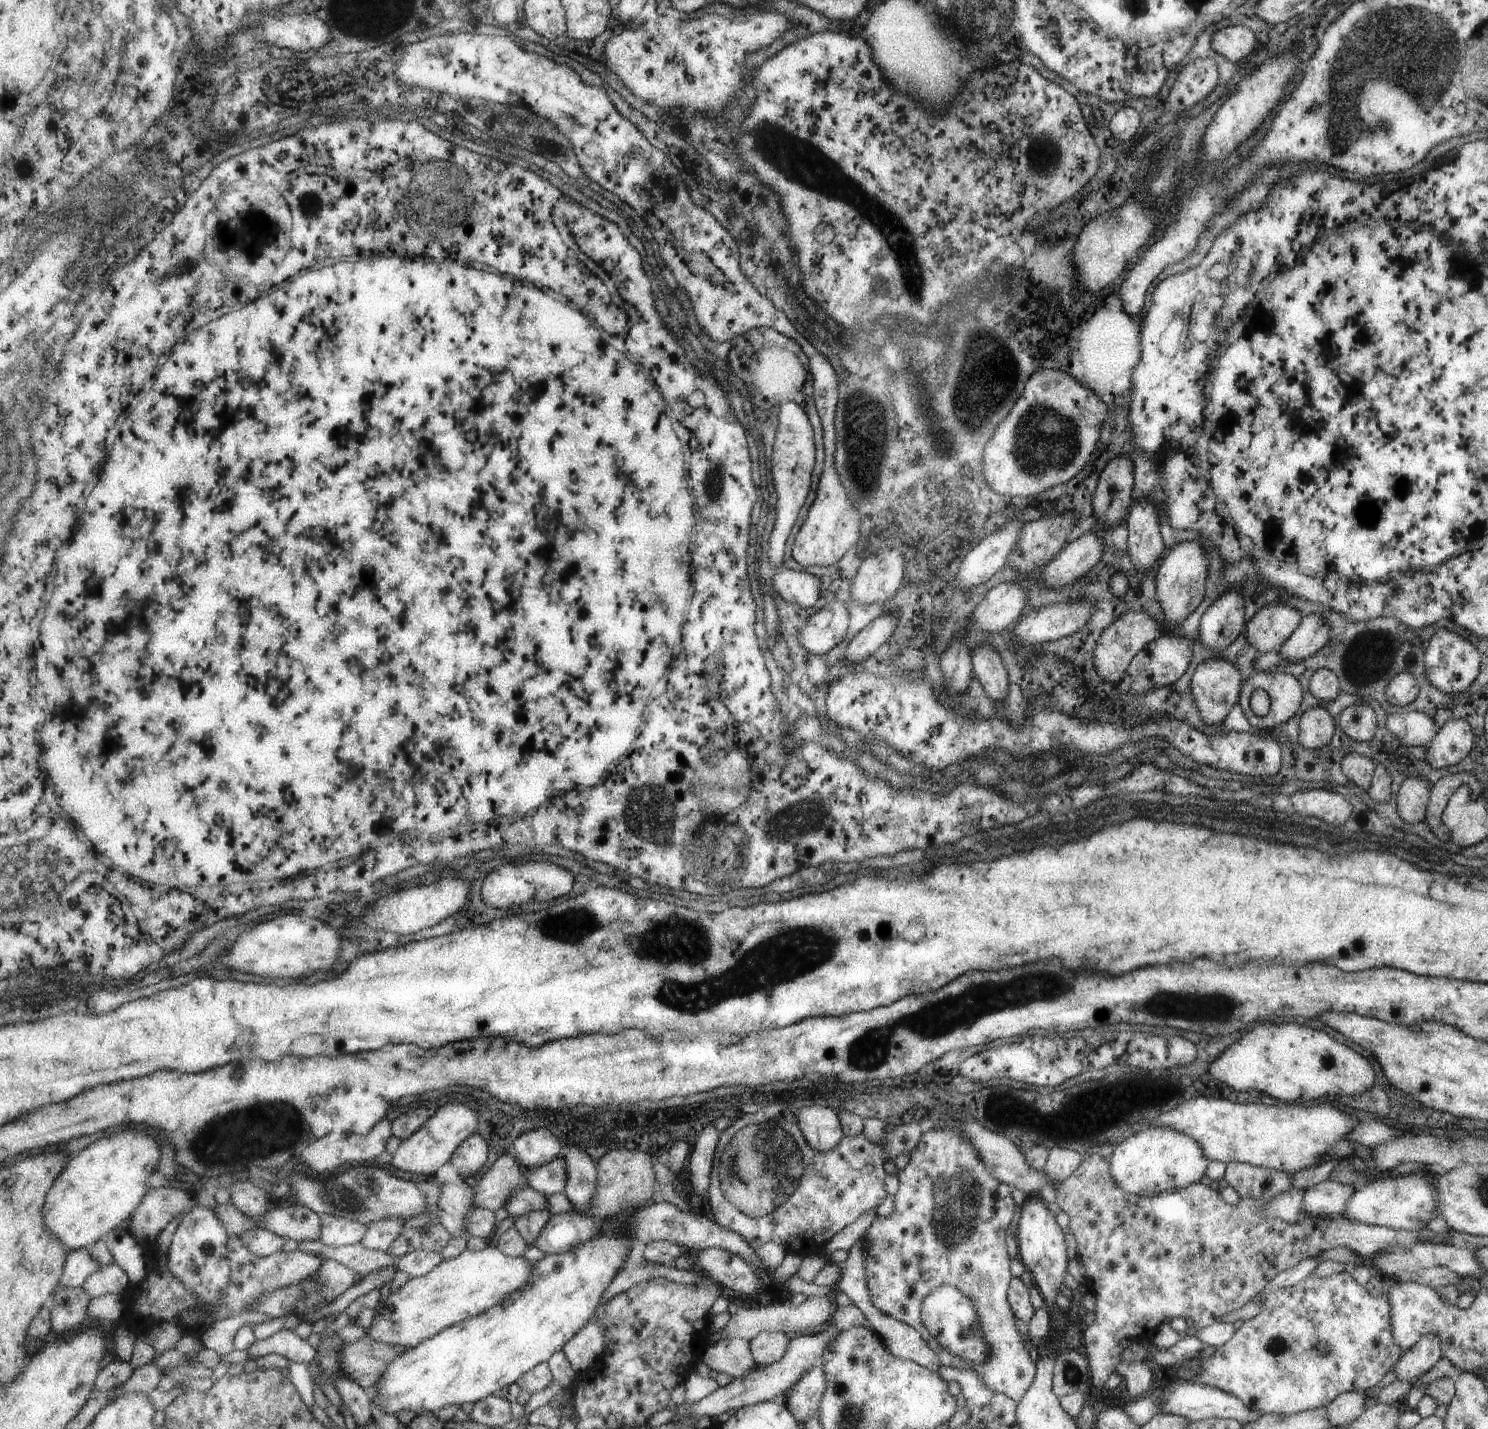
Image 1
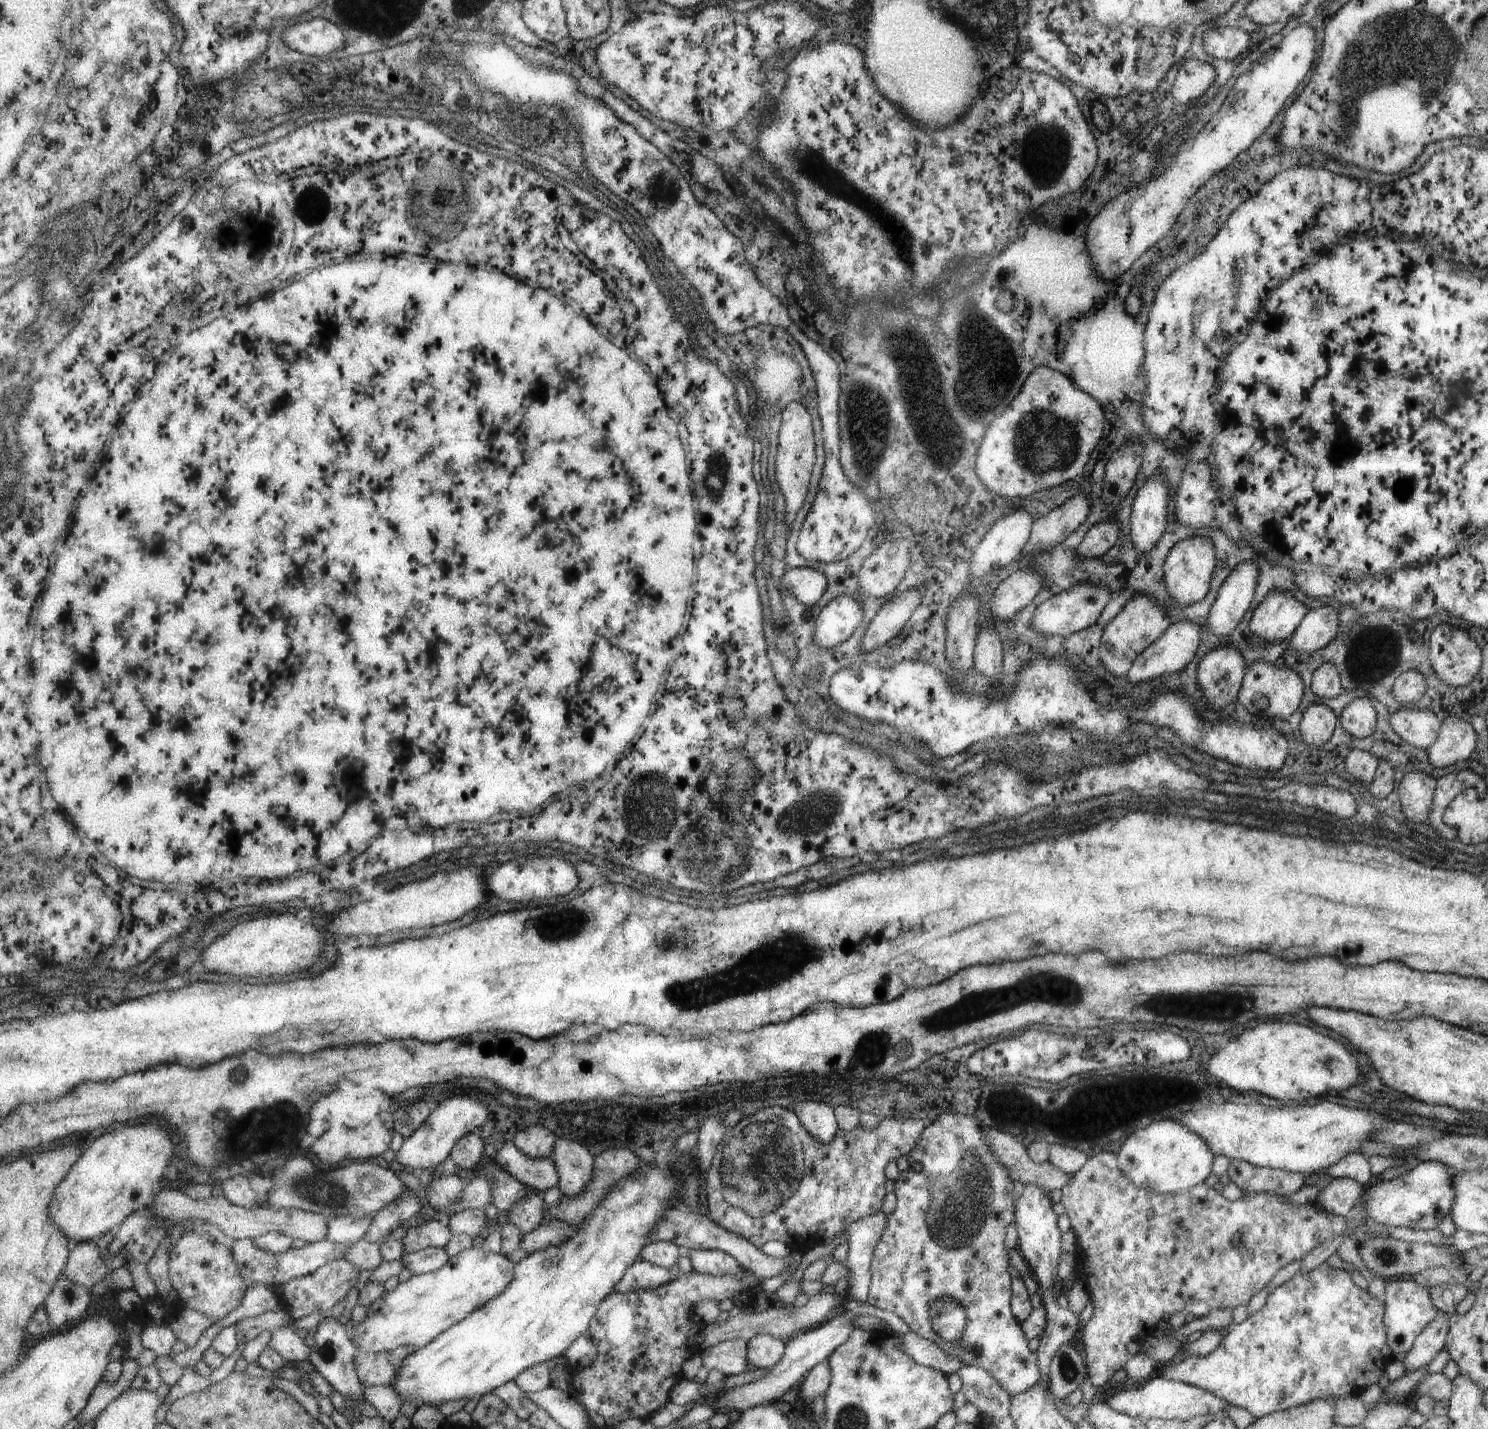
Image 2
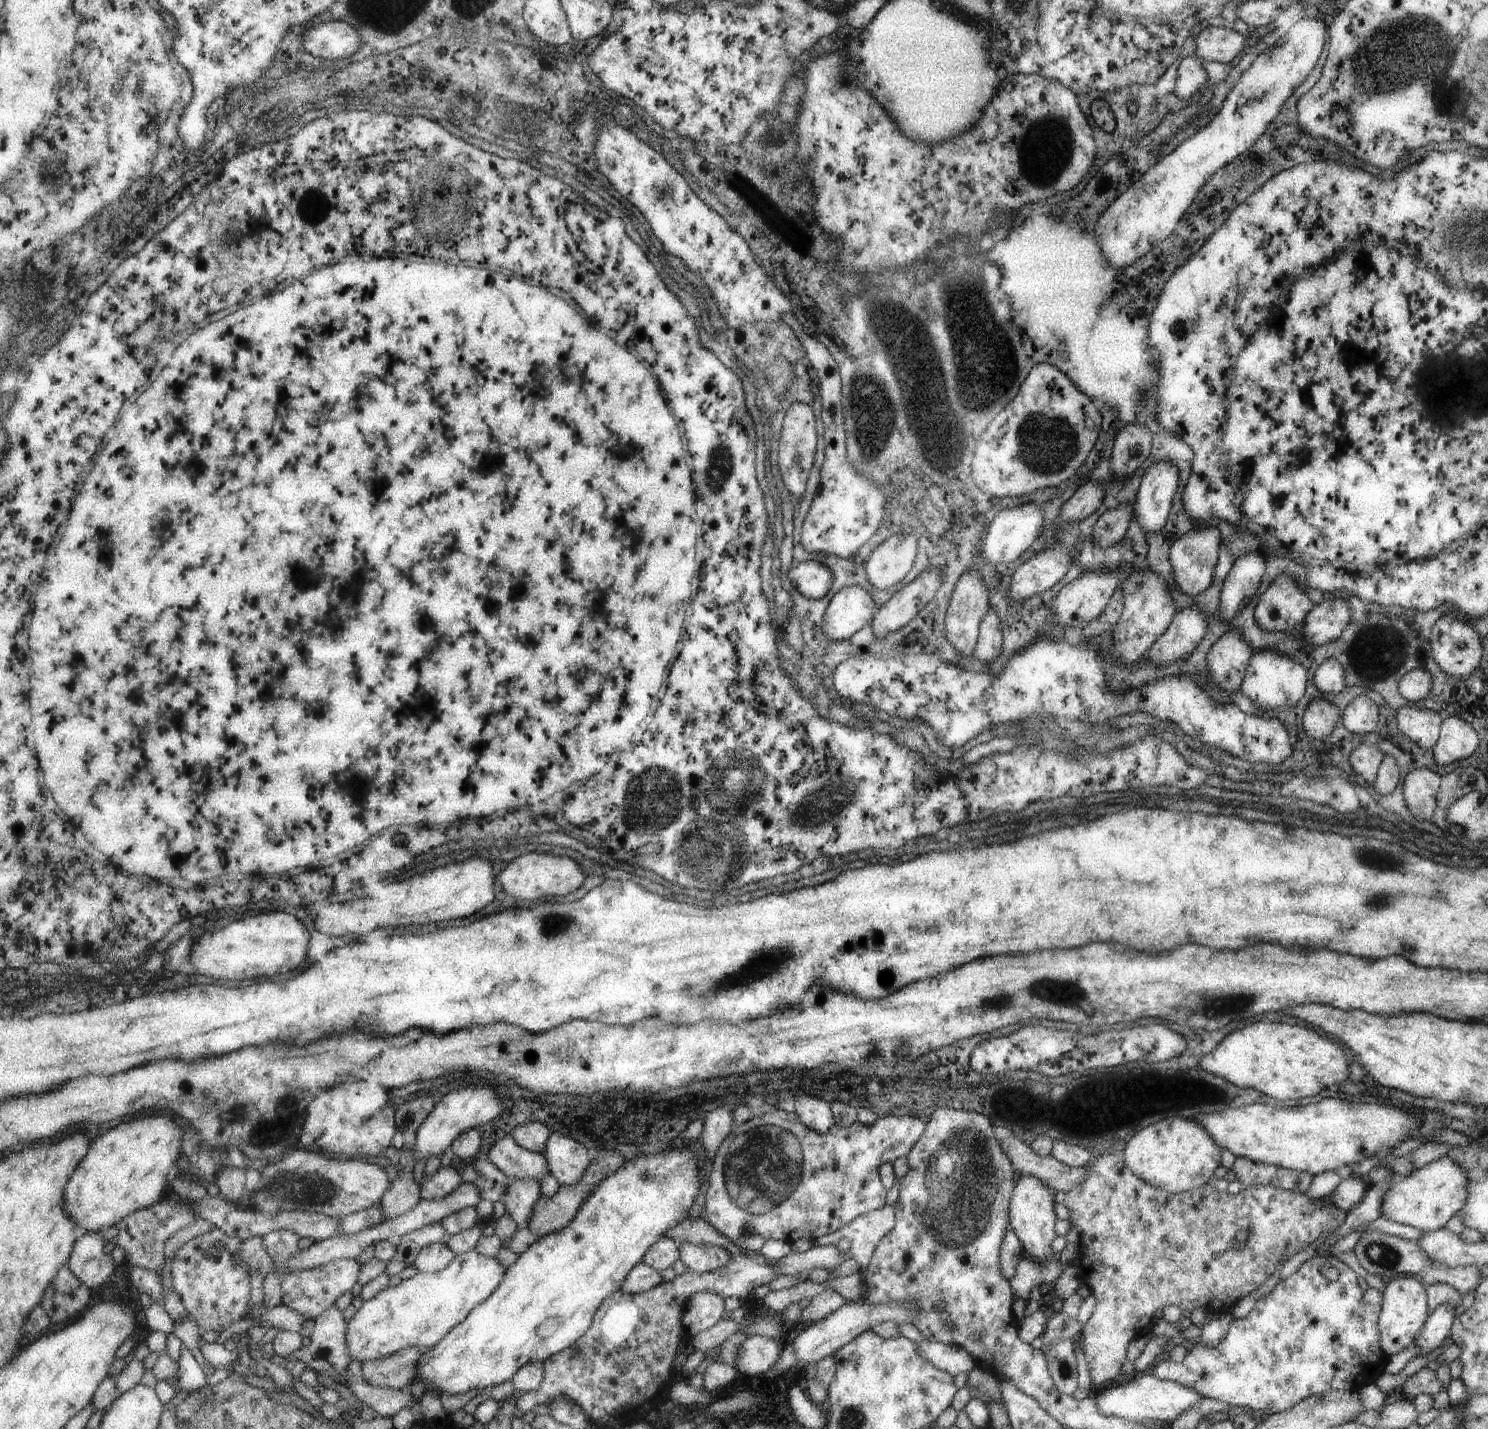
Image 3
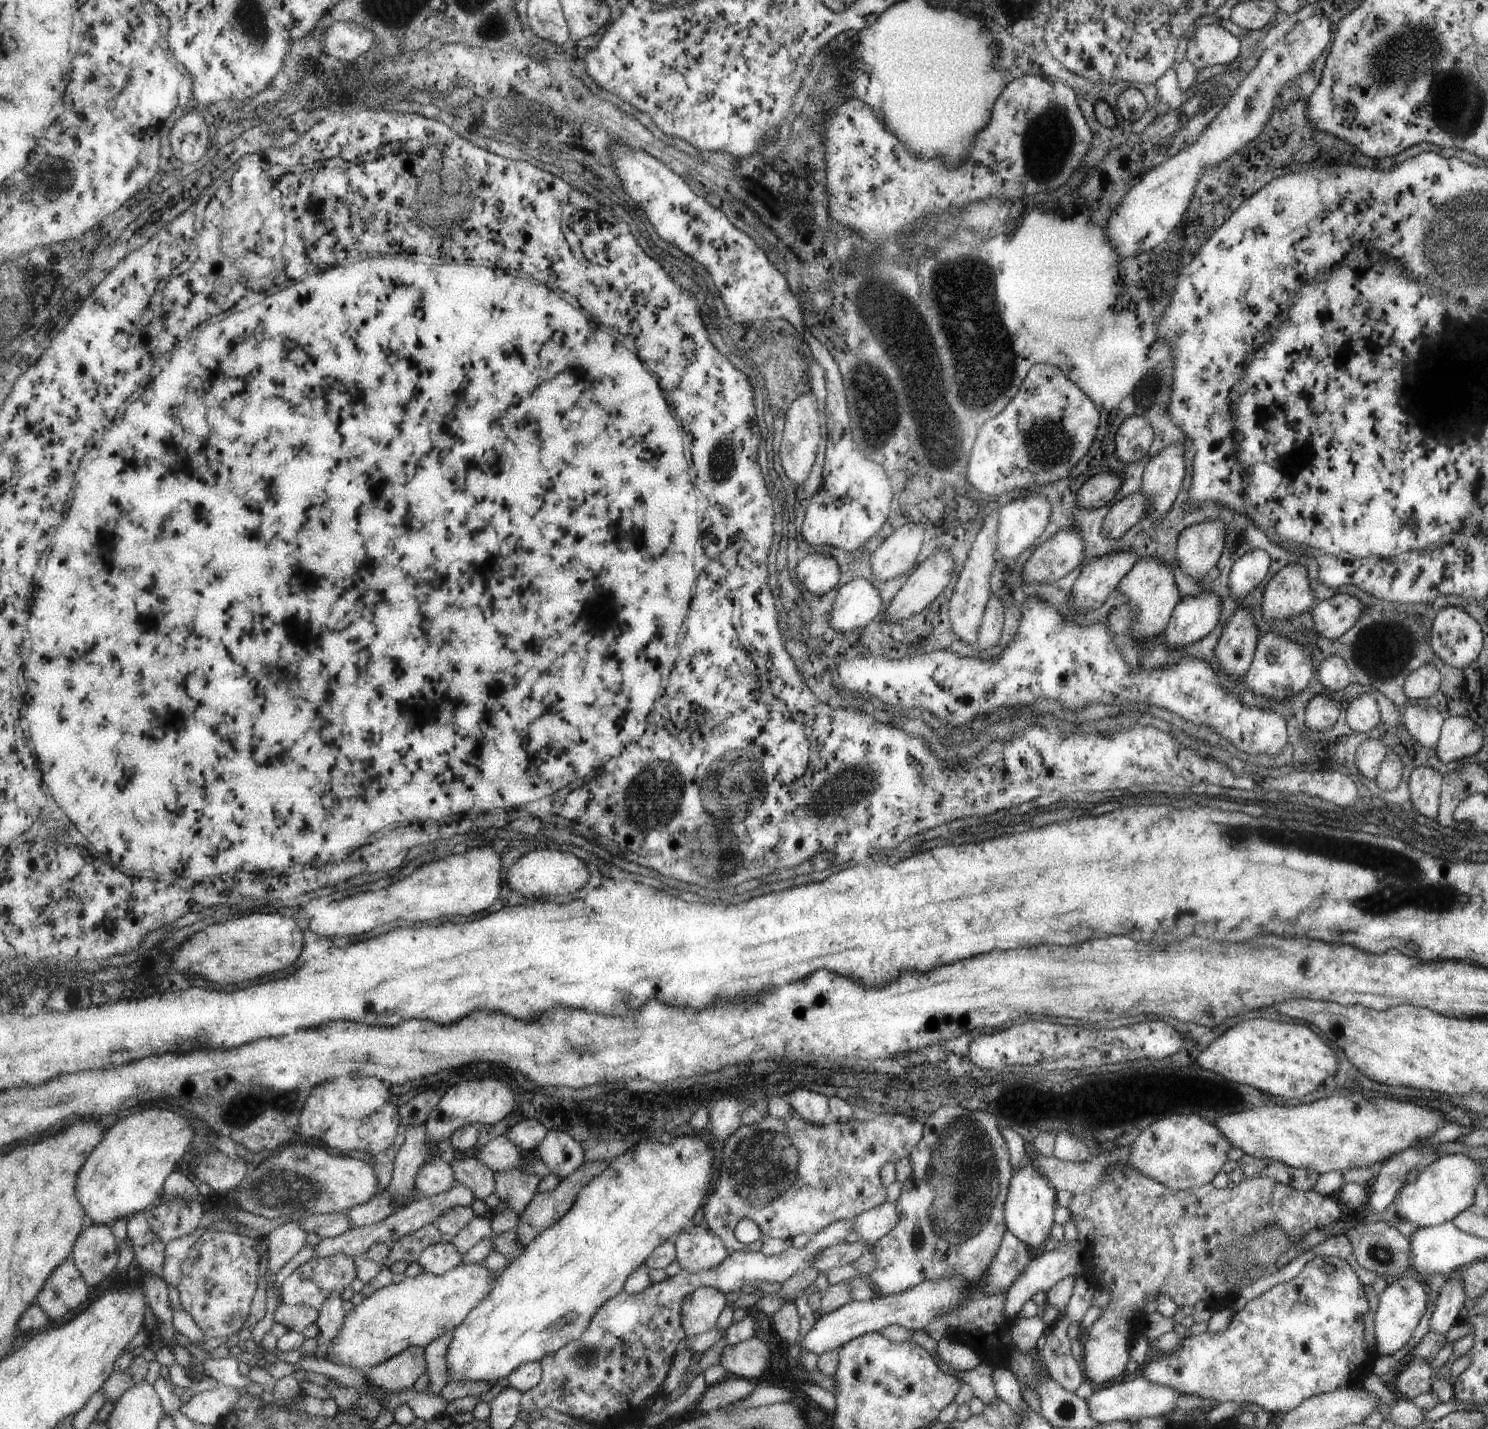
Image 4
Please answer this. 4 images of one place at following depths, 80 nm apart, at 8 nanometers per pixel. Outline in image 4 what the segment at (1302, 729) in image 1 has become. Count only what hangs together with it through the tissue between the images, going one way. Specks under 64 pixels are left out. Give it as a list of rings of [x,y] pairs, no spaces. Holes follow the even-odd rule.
[[[1325,693],[1313,696],[1305,706],[1305,726],[1311,730],[1326,732],[1335,724],[1339,708],[1338,703],[1330,700]]]

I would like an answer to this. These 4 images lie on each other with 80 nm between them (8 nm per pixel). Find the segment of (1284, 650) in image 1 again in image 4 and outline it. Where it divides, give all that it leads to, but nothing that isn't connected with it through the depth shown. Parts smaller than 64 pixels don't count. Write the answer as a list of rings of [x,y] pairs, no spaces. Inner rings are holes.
[[[1335,592],[1329,599],[1317,602],[1310,611],[1311,622],[1319,638],[1339,638],[1361,614],[1361,604],[1349,592]]]

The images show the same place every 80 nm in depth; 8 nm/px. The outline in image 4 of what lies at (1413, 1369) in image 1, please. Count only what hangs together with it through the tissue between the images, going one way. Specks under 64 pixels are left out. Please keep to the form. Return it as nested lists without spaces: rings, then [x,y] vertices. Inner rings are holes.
[[[1457,1274],[1446,1280],[1438,1291],[1439,1295],[1428,1320],[1428,1332],[1433,1332],[1437,1336],[1444,1336],[1451,1326],[1457,1322],[1459,1310],[1464,1307],[1463,1300],[1466,1297]]]

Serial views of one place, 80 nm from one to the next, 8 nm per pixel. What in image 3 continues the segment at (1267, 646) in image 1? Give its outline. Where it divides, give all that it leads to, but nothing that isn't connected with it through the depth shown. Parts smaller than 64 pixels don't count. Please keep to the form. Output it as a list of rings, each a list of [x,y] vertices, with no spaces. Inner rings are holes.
[[[1279,574],[1259,595],[1254,609],[1255,622],[1267,631],[1290,630],[1301,624],[1313,605],[1288,574]]]

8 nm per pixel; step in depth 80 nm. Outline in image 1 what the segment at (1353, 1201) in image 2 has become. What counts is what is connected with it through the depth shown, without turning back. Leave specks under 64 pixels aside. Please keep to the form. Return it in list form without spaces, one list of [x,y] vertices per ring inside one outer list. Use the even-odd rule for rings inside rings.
[[[1327,1178],[1311,1188],[1304,1189],[1300,1211],[1312,1217],[1343,1215],[1346,1201],[1354,1190],[1353,1185]]]

